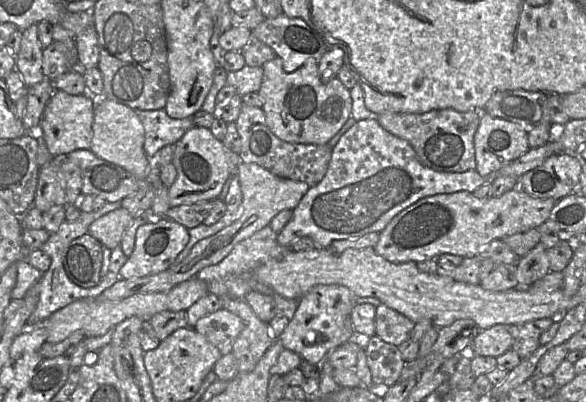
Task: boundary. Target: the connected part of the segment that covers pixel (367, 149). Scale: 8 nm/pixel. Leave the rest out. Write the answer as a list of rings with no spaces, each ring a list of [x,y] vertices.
[[[376,117],[368,118],[364,120],[357,121],[351,128],[349,128],[339,139],[338,143],[332,149],[331,159],[326,171],[324,178],[315,186],[312,186],[308,189],[305,195],[300,200],[299,204],[292,210],[293,214],[290,221],[284,226],[284,228],[278,233],[277,241],[280,245],[284,247],[291,247],[291,244],[294,240],[300,237],[310,237],[317,244],[318,248],[329,248],[333,241],[343,240],[343,239],[355,239],[362,235],[365,235],[370,232],[380,233],[384,228],[389,224],[389,222],[395,217],[398,213],[411,206],[421,198],[432,196],[435,194],[443,193],[455,193],[458,191],[468,191],[474,192],[477,188],[485,183],[491,184],[497,177],[500,176],[512,176],[520,179],[528,171],[535,169],[541,166],[545,160],[554,155],[564,152],[558,152],[558,143],[554,140],[547,142],[545,145],[538,148],[530,148],[526,153],[518,157],[517,159],[511,161],[507,165],[503,166],[499,170],[492,172],[487,176],[481,176],[476,169],[468,170],[465,172],[447,172],[447,171],[436,171],[430,167],[425,166],[418,158],[415,150],[411,144],[398,136],[393,135],[392,133],[385,130],[379,123]]]

